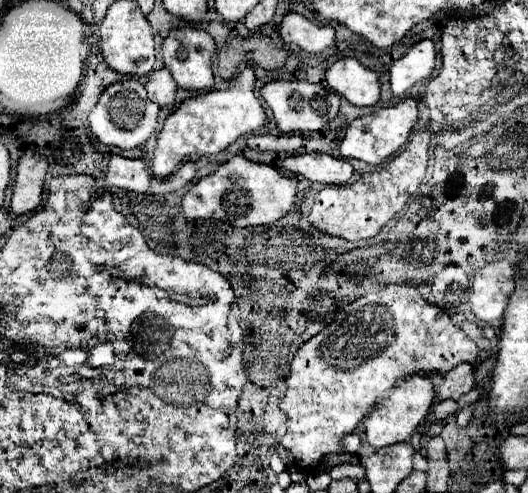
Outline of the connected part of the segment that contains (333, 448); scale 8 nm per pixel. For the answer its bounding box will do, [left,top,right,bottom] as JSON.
[280,284,478,472]

